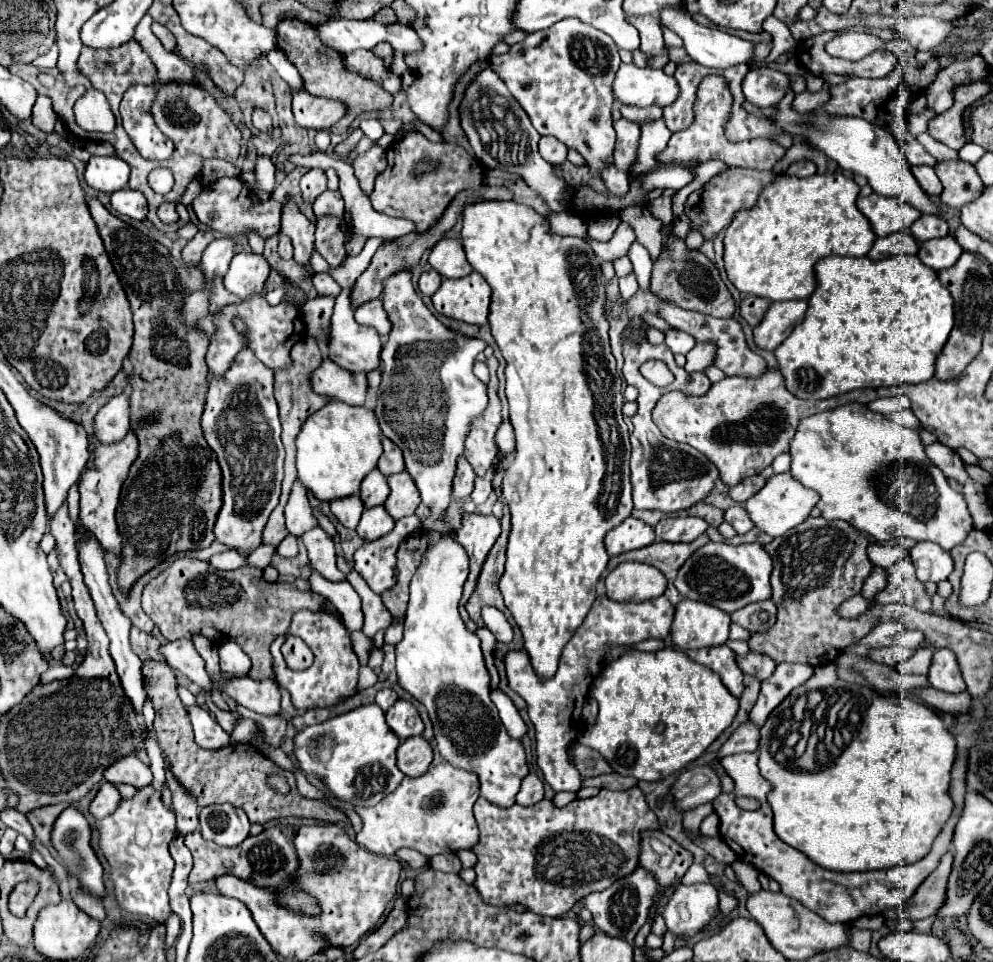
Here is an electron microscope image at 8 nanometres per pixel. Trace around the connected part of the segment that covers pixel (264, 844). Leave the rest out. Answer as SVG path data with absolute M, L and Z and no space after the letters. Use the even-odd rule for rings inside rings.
M274 825L264 829L256 837L244 839L236 847L222 847L212 841L204 841L198 831L186 837L186 847L192 851L193 867L190 871L190 883L198 881L214 880L216 877L230 873L240 879L250 879L250 883L256 883L260 887L272 887L280 893L280 903L286 907L292 907L294 911L304 911L308 915L316 915L316 901L310 895L304 895L300 889L292 883L292 873L298 867L298 859L292 847L292 839L296 835L298 827L288 825Z

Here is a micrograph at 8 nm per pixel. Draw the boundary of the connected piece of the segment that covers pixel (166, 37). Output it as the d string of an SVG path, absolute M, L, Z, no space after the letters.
M152 23L152 31L154 31L154 35L164 43L164 47L166 49L170 49L170 45L174 45L176 43L176 39L174 39L174 35L164 27L164 25L160 25L160 23Z

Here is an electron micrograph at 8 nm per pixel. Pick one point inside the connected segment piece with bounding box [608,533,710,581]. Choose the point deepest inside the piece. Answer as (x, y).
(668, 557)

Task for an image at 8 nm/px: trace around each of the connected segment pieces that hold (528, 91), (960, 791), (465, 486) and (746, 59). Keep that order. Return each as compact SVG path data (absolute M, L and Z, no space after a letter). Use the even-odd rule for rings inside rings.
M562 19L554 27L530 33L510 53L494 55L488 67L506 83L540 135L552 135L568 149L576 149L596 173L612 163L616 131L610 115L614 103L610 85L620 57L610 35L578 19Z
M748 753L748 755L732 755L728 759L720 761L726 773L734 781L734 789L730 793L720 793L714 801L714 813L720 817L720 837L722 841L736 853L736 857L748 865L754 865L760 873L766 873L774 881L778 881L780 891L814 913L822 915L830 923L850 923L856 921L864 915L880 915L884 909L900 905L906 897L910 897L920 883L936 869L940 857L944 851L948 851L948 845L952 843L952 831L958 821L958 815L962 813L964 805L964 763L966 755L956 759L954 769L952 769L952 785L950 785L950 795L954 797L954 815L952 819L944 825L940 831L938 839L932 845L932 851L920 859L918 863L912 865L902 865L902 867L890 867L888 871L866 871L866 873L838 873L838 871L828 871L816 863L812 863L806 855L800 855L800 851L792 851L792 847L784 845L778 835L774 833L772 827L772 811L768 805L768 793L772 791L770 783L760 775L758 769L758 753ZM738 797L754 797L760 801L760 809L756 811L746 811L736 805Z
M460 457L458 469L456 469L456 479L452 483L452 497L466 499L474 489L474 479L476 479L476 473L472 471L472 465L464 457Z
M674 3L674 5L664 5L658 13L658 19L660 19L660 25L668 27L670 31L674 31L676 35L682 37L684 41L684 49L688 51L688 55L692 57L692 61L700 63L700 65L706 65L706 67L716 67L716 69L724 69L724 67L732 67L732 63L750 63L752 61L752 53L754 53L754 45L740 39L740 37L734 37L726 31L720 31L720 29L708 29L708 27L702 27L698 25L686 11L684 11L684 5L682 3Z

